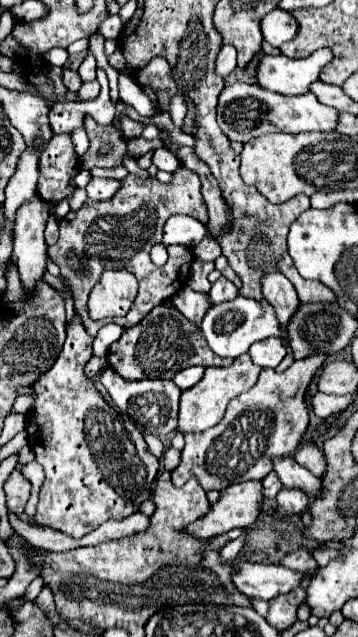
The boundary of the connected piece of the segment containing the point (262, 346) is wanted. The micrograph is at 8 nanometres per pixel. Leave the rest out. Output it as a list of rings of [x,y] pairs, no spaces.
[[[265,338],[249,348],[251,360],[261,368],[275,368],[285,358],[285,346],[281,338]]]

